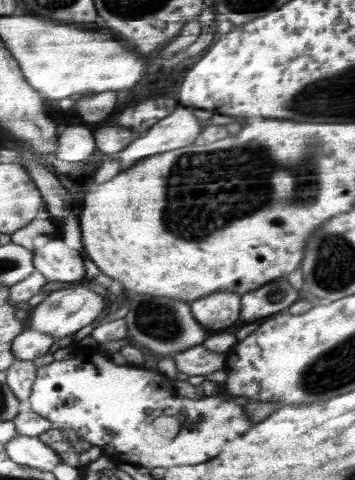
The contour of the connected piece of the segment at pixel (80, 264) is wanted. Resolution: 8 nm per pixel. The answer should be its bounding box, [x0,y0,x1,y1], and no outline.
[33,235,84,283]

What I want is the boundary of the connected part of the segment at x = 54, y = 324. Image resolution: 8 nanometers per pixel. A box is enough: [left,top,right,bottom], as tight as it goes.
[26,285,107,340]

